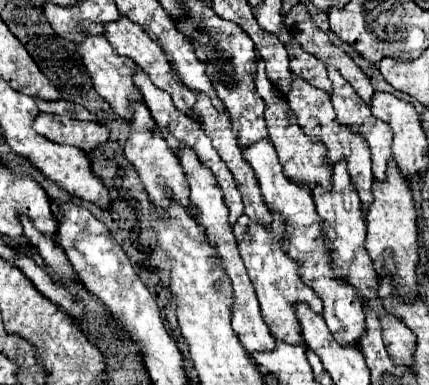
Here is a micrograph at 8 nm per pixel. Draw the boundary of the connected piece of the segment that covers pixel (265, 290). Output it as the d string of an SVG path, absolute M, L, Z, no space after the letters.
M271 212L273 222L271 224L259 224L249 220L249 216L241 216L237 220L237 224L233 226L241 256L245 260L247 272L251 276L251 282L255 286L257 292L257 300L261 304L261 314L271 330L273 336L281 338L281 340L289 340L293 342L303 342L301 338L301 330L293 312L293 304L295 302L307 302L315 312L321 314L323 304L321 298L313 292L313 288L309 288L301 278L299 278L299 264L297 260L293 260L285 250L283 250L283 242L285 242L285 220L281 220L279 212Z

